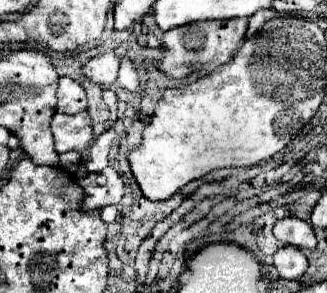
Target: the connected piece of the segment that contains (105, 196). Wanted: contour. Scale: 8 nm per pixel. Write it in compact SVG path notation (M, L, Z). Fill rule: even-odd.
M103 168L101 172L91 172L85 178L75 178L75 182L83 188L85 198L79 210L103 210L105 206L117 206L123 198L123 180L115 172L115 168Z

